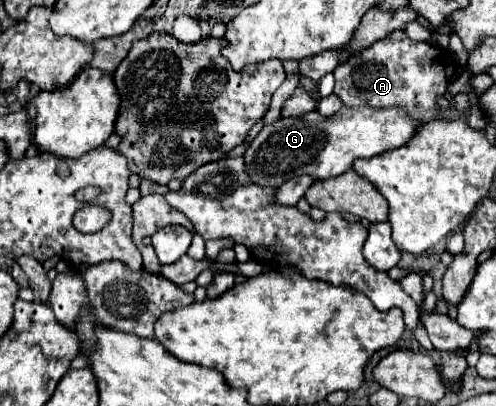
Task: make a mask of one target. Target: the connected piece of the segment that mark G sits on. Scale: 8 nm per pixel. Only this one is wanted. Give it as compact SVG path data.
M342 107L332 117L322 117L318 111L312 111L302 117L280 117L270 125L264 125L262 131L244 151L244 171L250 175L252 183L260 187L278 187L284 181L290 181L298 175L310 175L312 179L328 179L346 173L356 159L374 157L384 151L402 147L414 133L418 123L410 121L400 107L392 109L374 109L374 107Z

